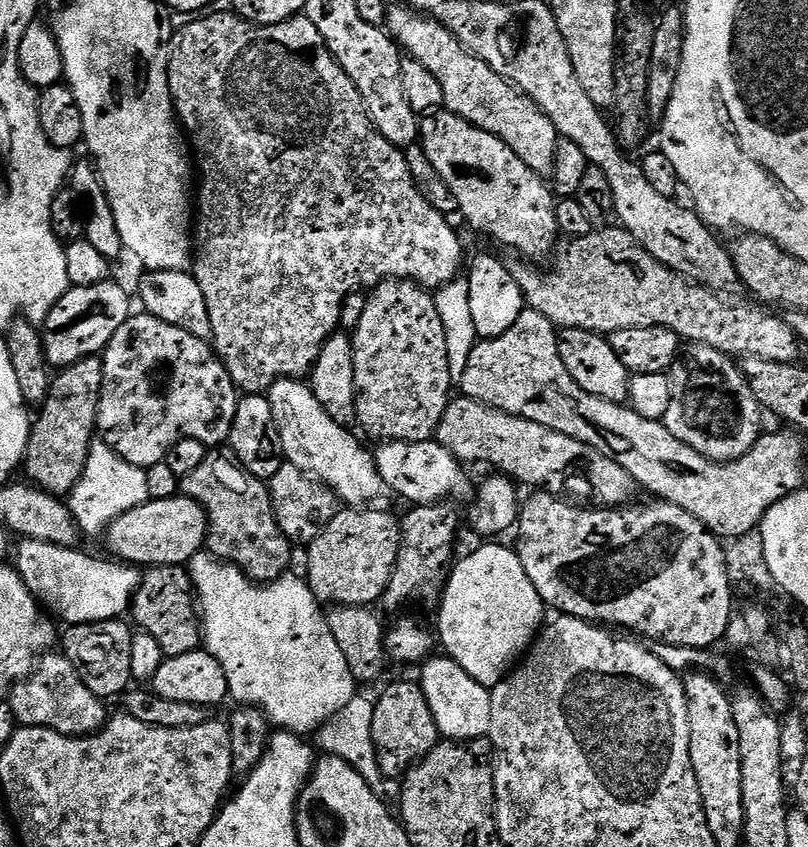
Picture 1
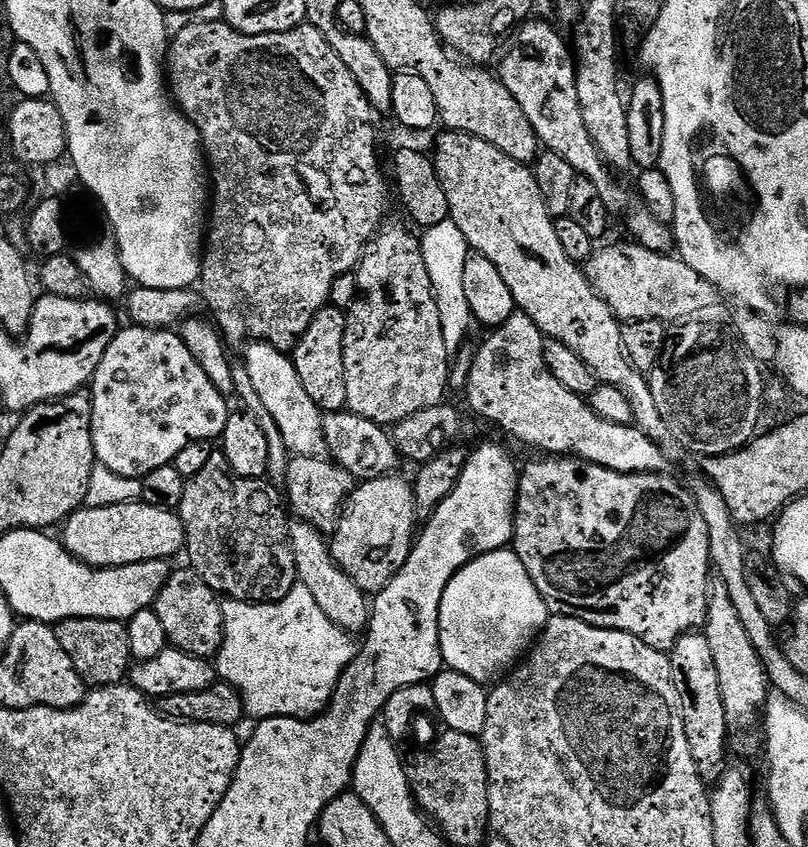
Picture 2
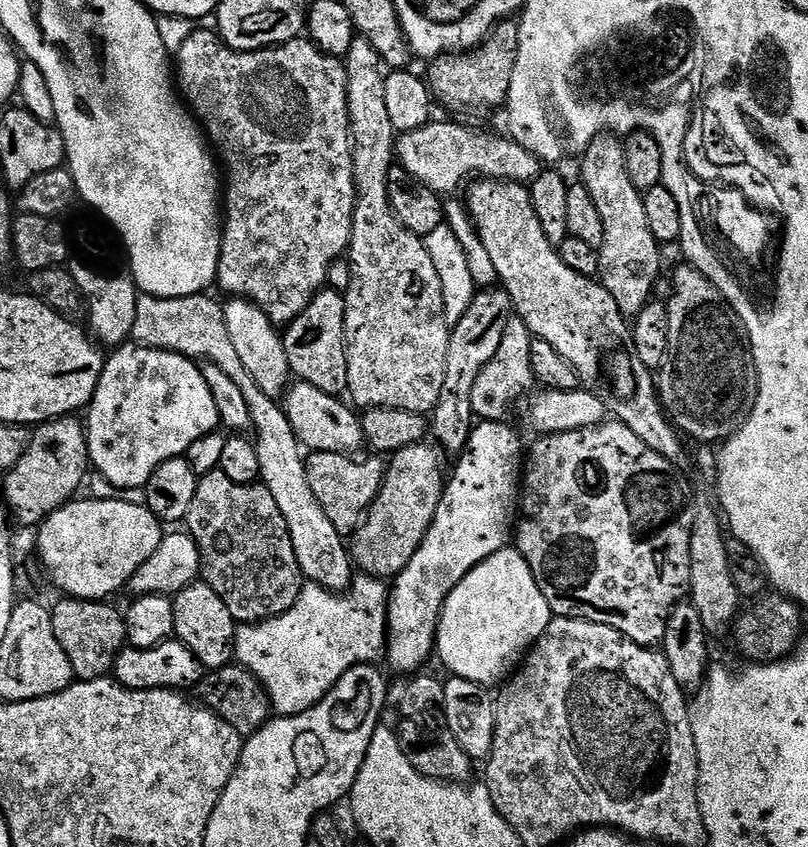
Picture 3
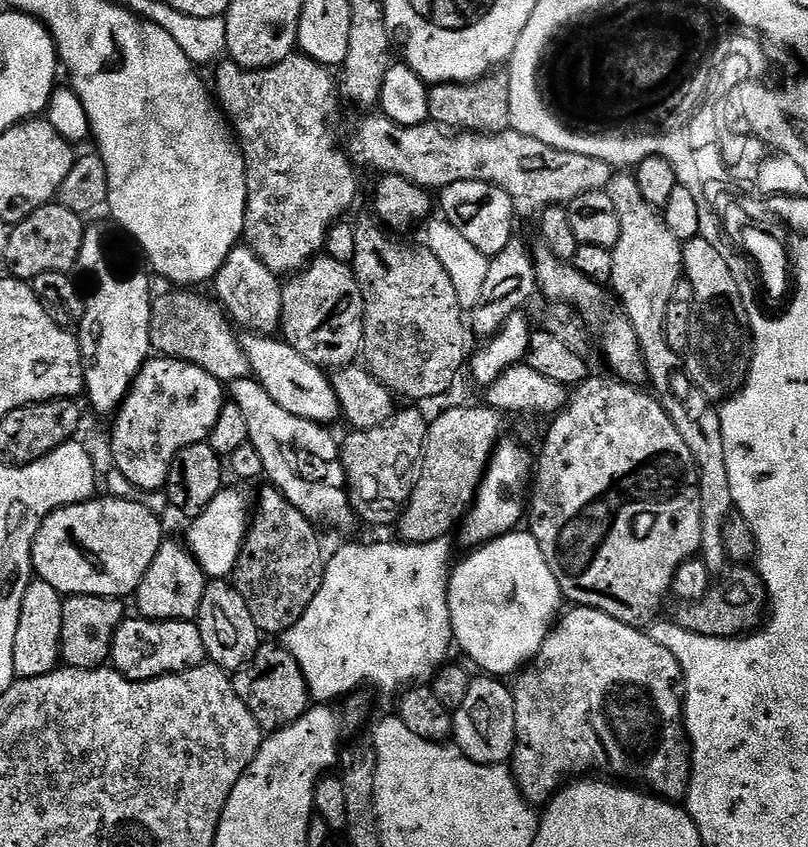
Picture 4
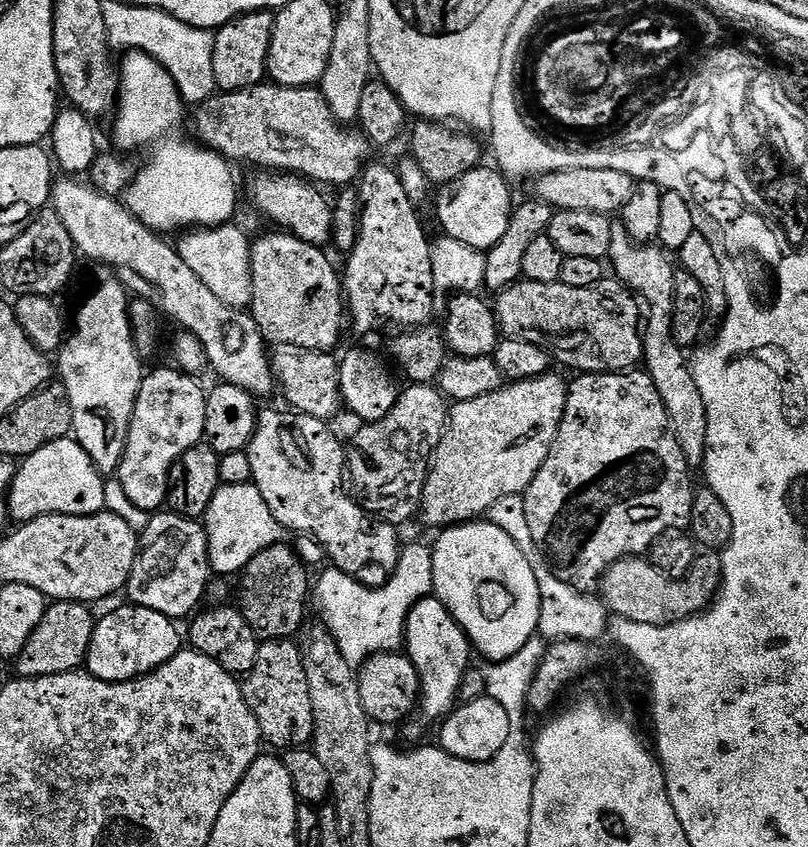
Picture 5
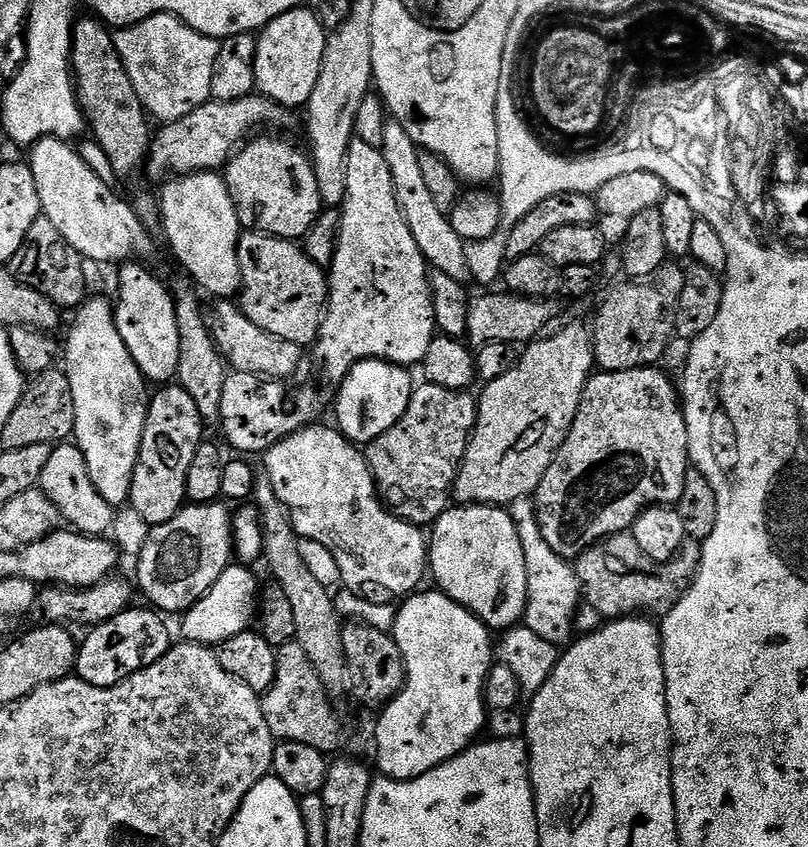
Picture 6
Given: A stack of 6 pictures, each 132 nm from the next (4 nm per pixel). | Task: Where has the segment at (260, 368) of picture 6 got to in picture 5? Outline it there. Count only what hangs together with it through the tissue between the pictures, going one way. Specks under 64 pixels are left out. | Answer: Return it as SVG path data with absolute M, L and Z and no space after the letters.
M280 346L271 353L272 372L279 391L284 391L288 399L289 409L301 412L303 416L313 416L325 422L331 421L331 416L336 416L342 411L342 399L340 394L340 360L332 352L319 352L318 350L302 350L294 346Z

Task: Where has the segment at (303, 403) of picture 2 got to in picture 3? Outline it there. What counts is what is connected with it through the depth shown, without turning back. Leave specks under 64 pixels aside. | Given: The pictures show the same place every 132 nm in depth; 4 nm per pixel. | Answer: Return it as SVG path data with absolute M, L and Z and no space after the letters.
M231 297L229 301L223 305L224 317L237 353L258 386L270 397L279 399L289 387L292 378L281 333L266 313L247 297Z

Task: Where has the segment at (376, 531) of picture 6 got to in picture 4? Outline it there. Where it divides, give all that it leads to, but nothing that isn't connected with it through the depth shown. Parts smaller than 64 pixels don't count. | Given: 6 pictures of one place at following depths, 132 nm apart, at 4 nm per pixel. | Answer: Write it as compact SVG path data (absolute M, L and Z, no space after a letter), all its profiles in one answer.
M247 378L235 380L230 384L230 400L238 406L242 421L248 426L248 436L250 444L256 448L261 460L264 463L265 477L269 477L271 487L276 488L296 507L306 519L312 521L316 526L324 523L333 524L336 528L344 528L351 520L354 520L354 513L349 507L347 495L335 496L328 488L323 488L320 484L311 484L308 476L300 476L297 472L297 465L290 462L289 453L284 451L278 461L274 458L274 452L282 447L291 450L292 447L301 448L308 456L317 456L320 460L330 460L337 457L338 440L327 432L329 430L323 424L314 421L306 421L300 416L290 414L282 410L278 403L270 398L263 386L255 379Z

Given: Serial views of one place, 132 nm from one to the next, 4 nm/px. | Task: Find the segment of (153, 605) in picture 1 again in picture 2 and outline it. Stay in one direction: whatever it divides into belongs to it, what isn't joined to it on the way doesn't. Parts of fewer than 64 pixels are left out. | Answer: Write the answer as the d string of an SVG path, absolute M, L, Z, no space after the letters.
M191 566L178 567L171 573L154 605L166 632L167 643L186 654L215 657L224 641L224 605L217 592L210 588Z

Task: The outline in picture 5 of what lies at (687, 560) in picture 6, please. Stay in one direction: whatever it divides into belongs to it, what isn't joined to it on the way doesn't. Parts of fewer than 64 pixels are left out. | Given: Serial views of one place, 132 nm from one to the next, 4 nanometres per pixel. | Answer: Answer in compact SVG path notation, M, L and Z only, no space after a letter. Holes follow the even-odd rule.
M719 551L697 555L694 566L680 580L662 574L647 559L629 558L611 564L602 581L602 600L612 616L630 618L646 626L670 626L712 607L721 582ZM604 592L604 594L603 594Z

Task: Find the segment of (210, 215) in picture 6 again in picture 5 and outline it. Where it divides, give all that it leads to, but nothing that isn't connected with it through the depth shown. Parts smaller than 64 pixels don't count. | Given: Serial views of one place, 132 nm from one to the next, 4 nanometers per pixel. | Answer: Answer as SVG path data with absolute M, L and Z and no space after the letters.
M229 222L222 224L218 228L205 228L203 230L192 230L187 233L188 236L181 244L178 244L180 257L206 282L208 289L220 298L228 307L237 309L247 309L252 302L252 244L248 236L240 228L235 228L235 223Z

